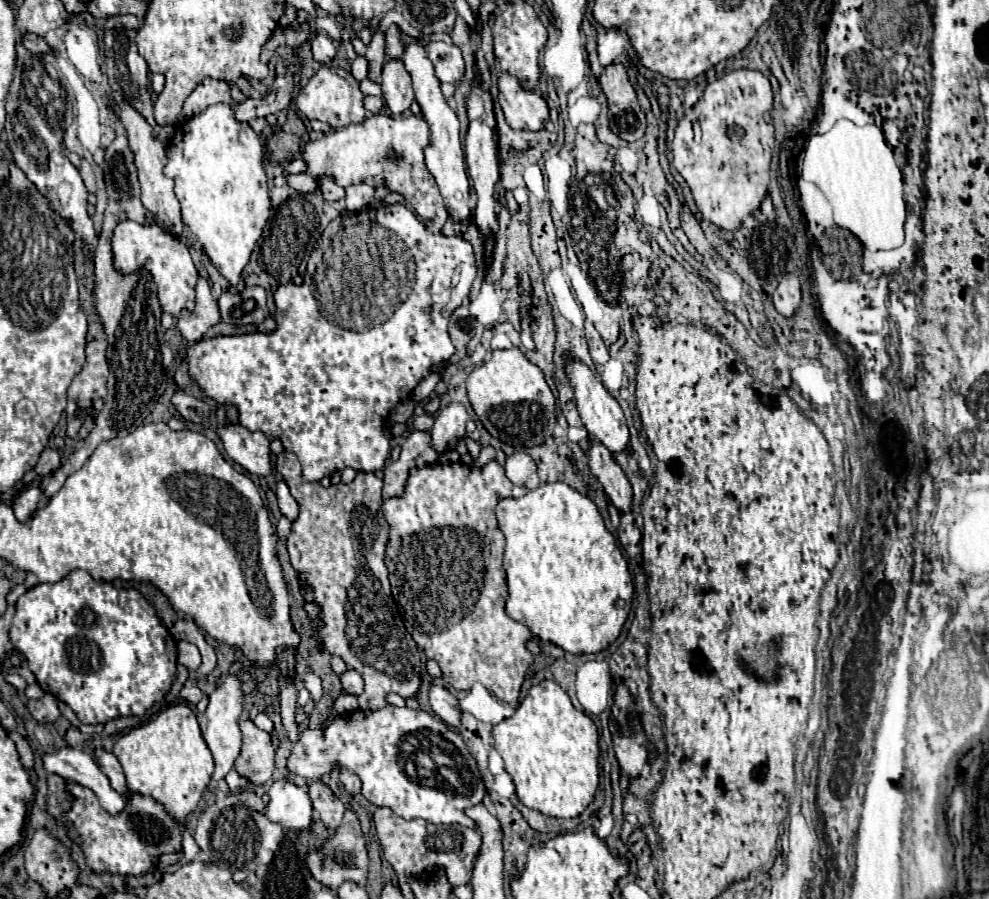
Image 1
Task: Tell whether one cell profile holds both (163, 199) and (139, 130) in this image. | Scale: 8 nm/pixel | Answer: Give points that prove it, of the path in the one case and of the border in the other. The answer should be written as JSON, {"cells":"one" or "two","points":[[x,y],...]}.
{"cells":"one","points":[[148,165]]}

